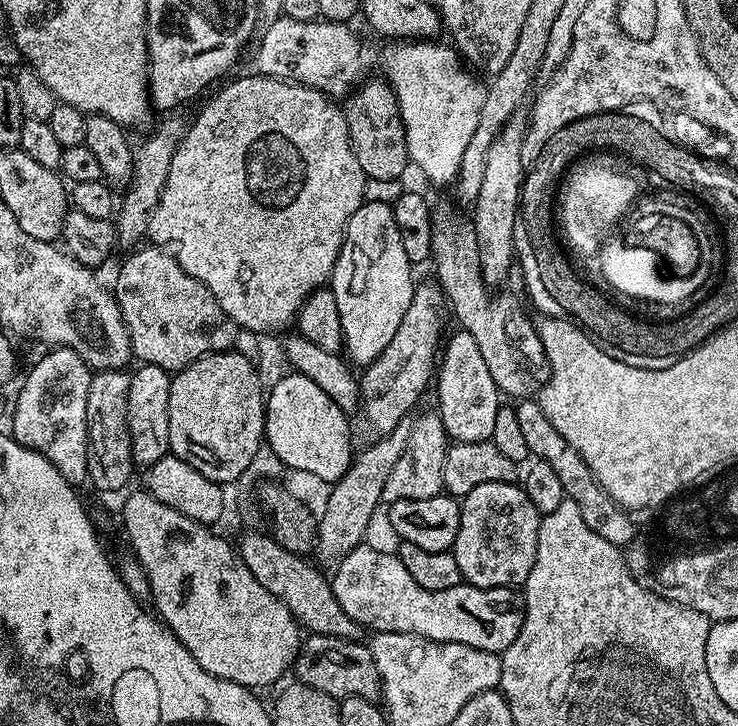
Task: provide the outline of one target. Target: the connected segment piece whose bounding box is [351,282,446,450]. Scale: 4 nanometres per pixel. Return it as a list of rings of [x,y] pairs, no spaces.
[[[436,282],[417,283],[410,310],[406,310],[398,334],[390,338],[390,346],[386,346],[376,361],[363,369],[364,376],[359,377],[360,406],[358,415],[351,421],[352,442],[357,449],[367,448],[405,423],[404,415],[415,406],[427,386],[429,389],[442,348],[440,331],[444,328],[444,310],[446,314],[446,299],[440,286]]]

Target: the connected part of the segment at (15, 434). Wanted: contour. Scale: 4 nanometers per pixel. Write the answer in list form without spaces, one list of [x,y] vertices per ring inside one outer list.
[[[53,347],[32,369],[28,372],[28,377],[24,380],[24,385],[20,388],[20,393],[14,396],[14,403],[10,408],[12,418],[11,437],[17,440],[22,446],[42,454],[66,482],[73,486],[87,485],[88,478],[88,419],[86,418],[86,398],[90,395],[90,382],[94,372],[88,367],[74,350],[69,348]]]

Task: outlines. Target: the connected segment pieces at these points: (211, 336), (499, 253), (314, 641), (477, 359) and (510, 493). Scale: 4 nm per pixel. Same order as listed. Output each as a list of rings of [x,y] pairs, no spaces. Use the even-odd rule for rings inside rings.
[[[140,246],[135,249],[133,256],[124,260],[120,273],[116,276],[116,288],[114,295],[116,305],[120,307],[122,318],[128,327],[130,342],[132,343],[132,355],[137,361],[153,364],[166,369],[170,374],[175,374],[187,364],[192,364],[198,358],[208,356],[211,352],[227,352],[238,335],[236,323],[229,318],[218,306],[214,294],[198,282],[198,278],[190,278],[170,254],[166,254],[161,248],[155,246]]]
[[[517,114],[508,120],[506,126],[499,132],[493,146],[486,158],[486,171],[482,178],[482,190],[478,190],[478,198],[471,209],[472,219],[470,225],[477,235],[478,258],[481,259],[481,274],[488,286],[500,284],[508,276],[508,271],[512,268],[512,239],[518,236],[518,213],[520,211],[520,185],[524,183],[524,173],[526,166],[521,162],[521,148],[527,132],[527,117]]]
[[[309,635],[300,645],[294,665],[295,679],[314,690],[322,690],[337,698],[361,696],[376,700],[381,695],[380,676],[372,660],[372,649],[367,643],[329,636]]]
[[[456,330],[449,340],[447,337],[438,360],[438,371],[434,376],[434,390],[435,386],[435,407],[442,418],[442,426],[449,441],[458,444],[491,441],[494,421],[502,405],[502,393],[490,376],[489,367],[478,350],[478,343],[474,342],[468,332]]]
[[[499,480],[474,486],[474,490],[470,490],[460,500],[460,529],[450,549],[453,558],[458,562],[461,577],[479,588],[510,588],[523,585],[534,566],[541,519],[542,513],[534,506],[534,502],[530,502],[519,483]]]

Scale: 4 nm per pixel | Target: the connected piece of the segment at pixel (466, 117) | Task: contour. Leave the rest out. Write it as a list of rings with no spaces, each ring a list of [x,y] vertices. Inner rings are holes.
[[[392,40],[385,43],[388,45],[380,52],[379,75],[387,80],[396,95],[406,130],[409,161],[420,167],[421,174],[430,183],[451,185],[462,166],[462,154],[470,138],[474,138],[488,89],[471,76],[473,73],[462,63],[455,47],[436,43],[440,42]]]

